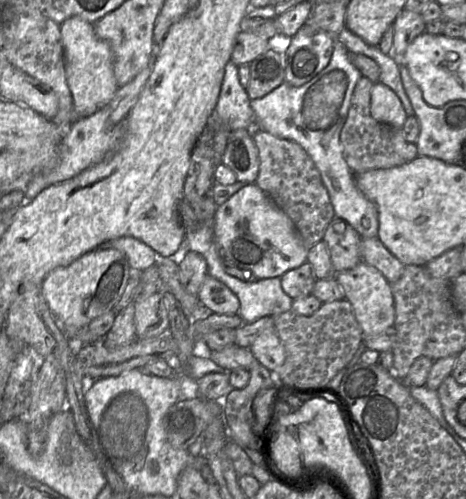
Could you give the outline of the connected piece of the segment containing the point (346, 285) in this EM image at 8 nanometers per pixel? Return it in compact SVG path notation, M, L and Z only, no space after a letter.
M362 260L354 268L337 273L336 280L344 292L345 299L352 307L364 338L379 335L394 325L395 307L391 286L376 268Z

